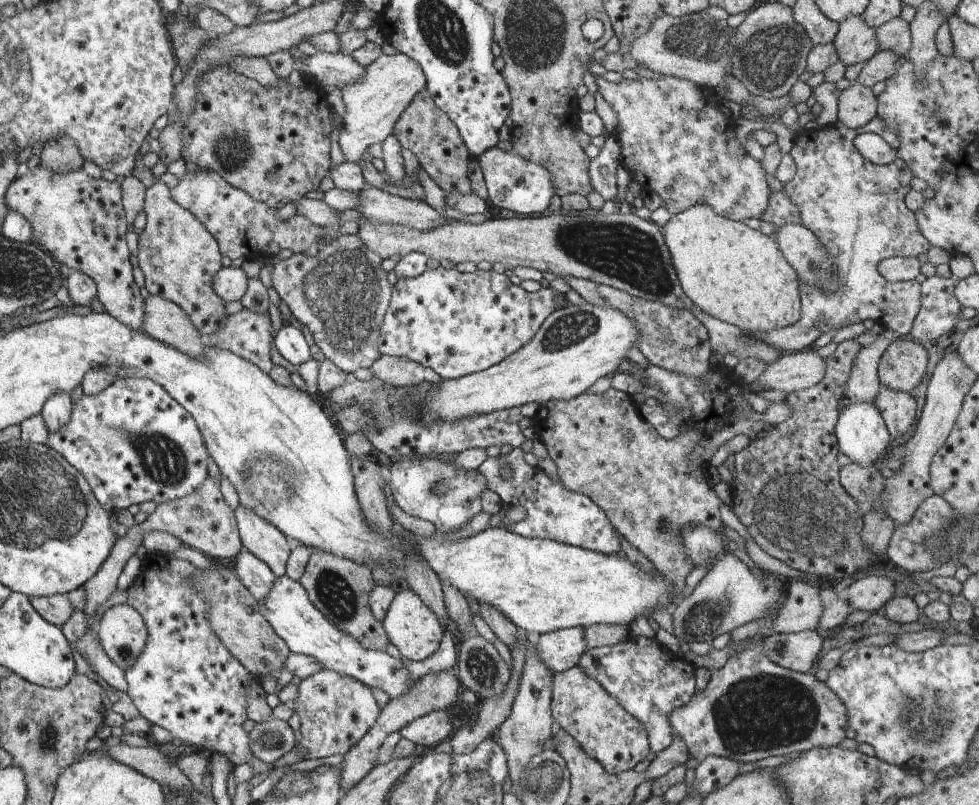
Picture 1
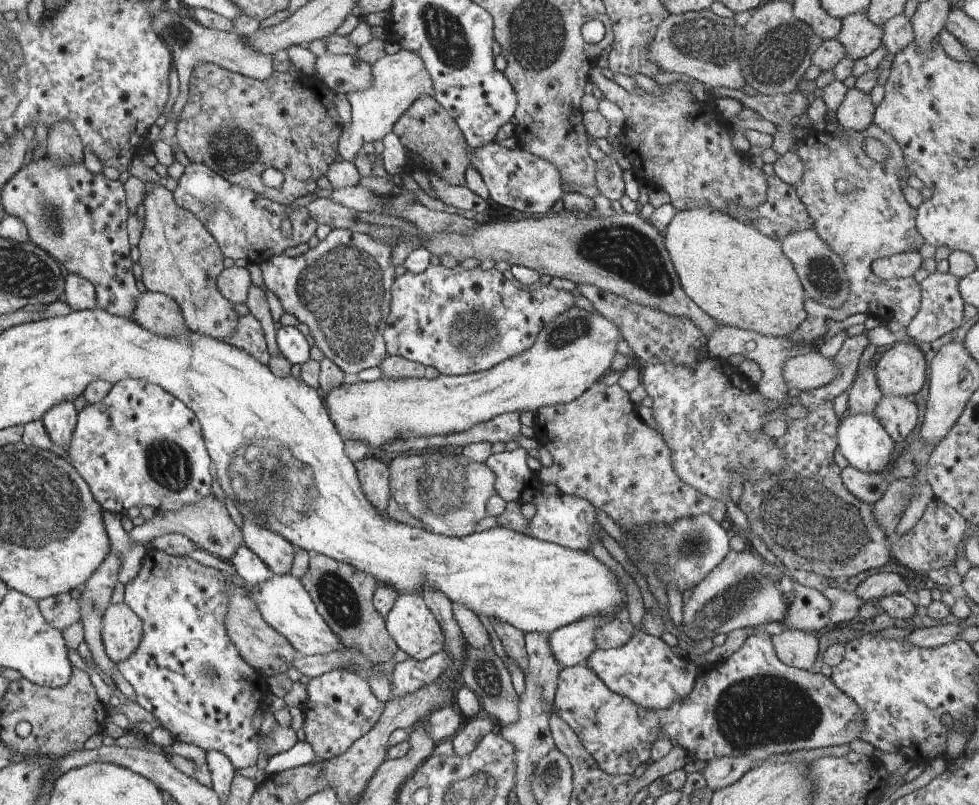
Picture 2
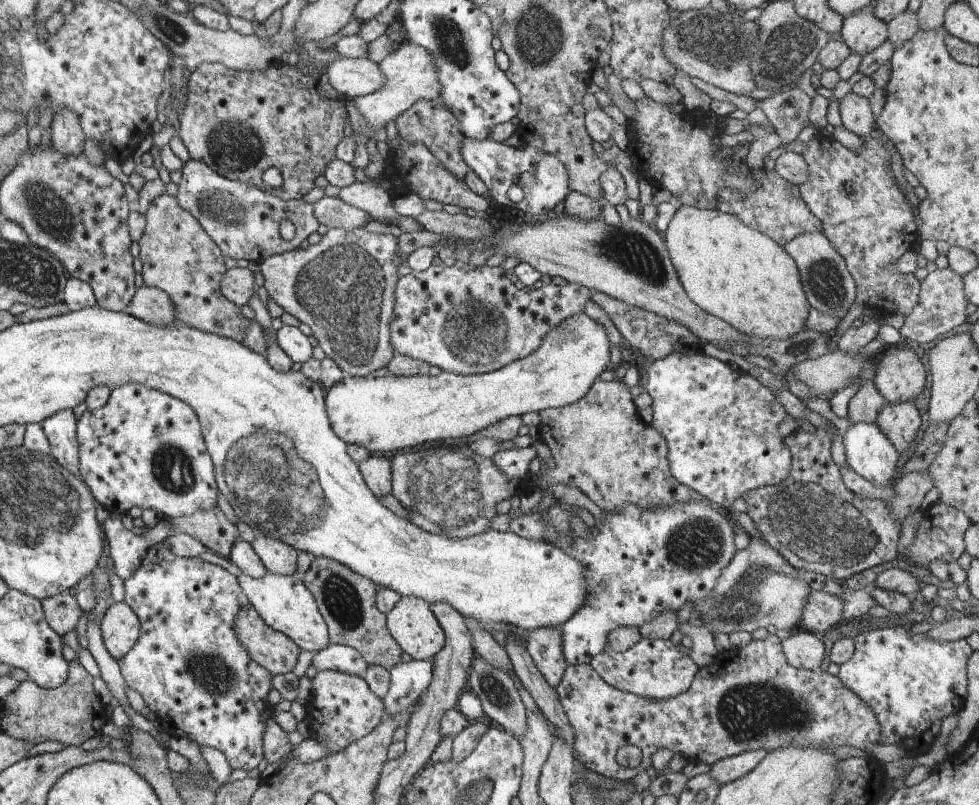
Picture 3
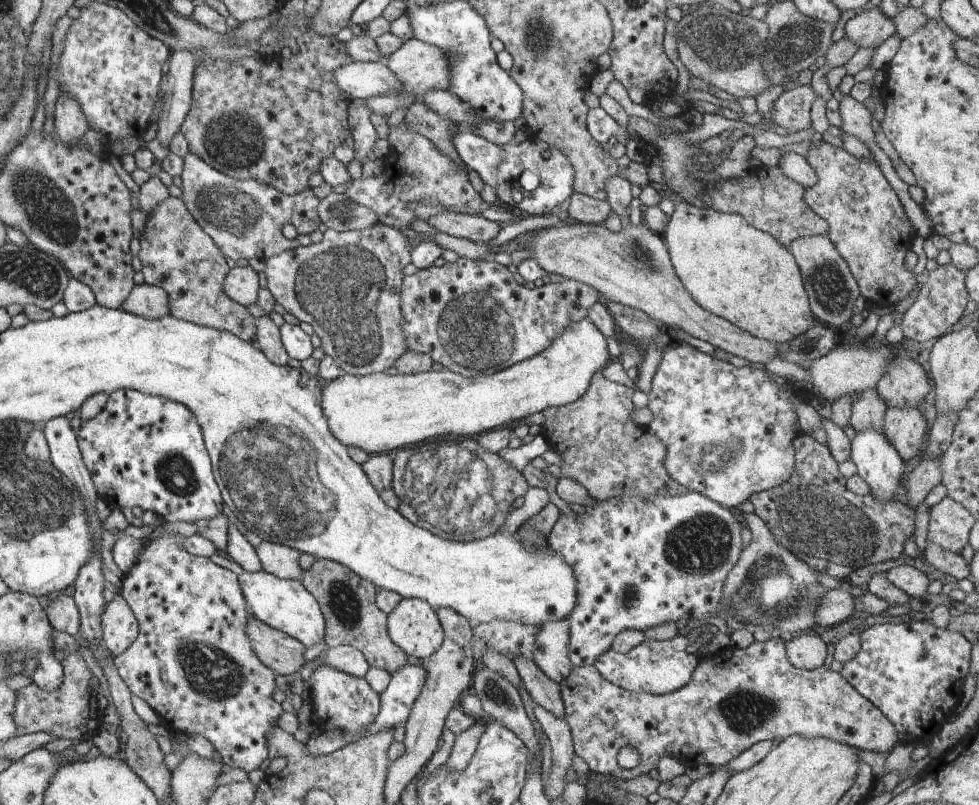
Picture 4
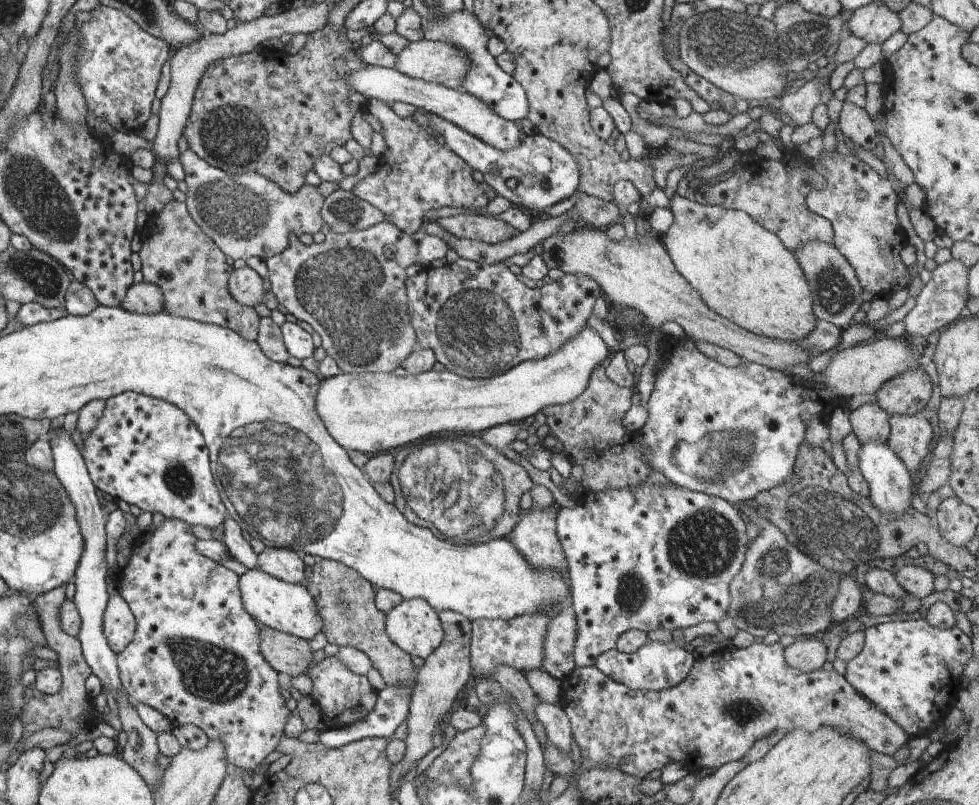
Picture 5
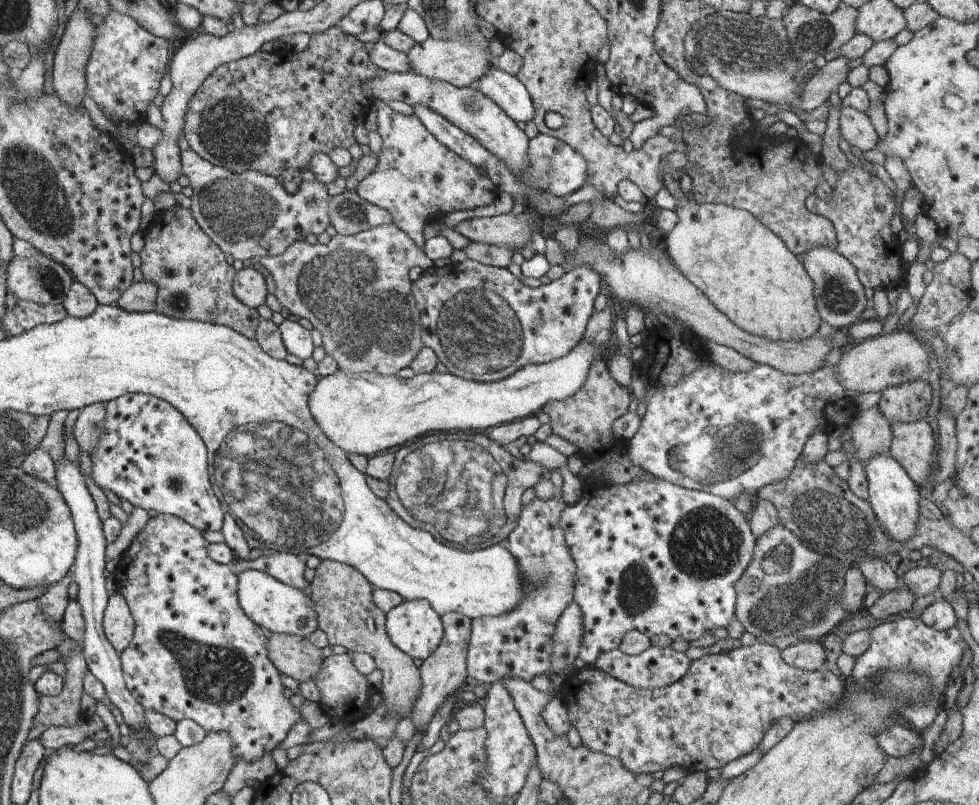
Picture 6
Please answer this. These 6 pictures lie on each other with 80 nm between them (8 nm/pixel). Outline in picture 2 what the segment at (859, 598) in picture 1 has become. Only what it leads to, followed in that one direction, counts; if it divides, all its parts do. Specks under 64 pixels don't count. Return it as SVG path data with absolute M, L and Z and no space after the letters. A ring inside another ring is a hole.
M881 572L868 577L858 585L855 591L863 598L864 602L871 600L877 605L879 598L883 596L903 595L908 590L908 585L902 575L894 572Z

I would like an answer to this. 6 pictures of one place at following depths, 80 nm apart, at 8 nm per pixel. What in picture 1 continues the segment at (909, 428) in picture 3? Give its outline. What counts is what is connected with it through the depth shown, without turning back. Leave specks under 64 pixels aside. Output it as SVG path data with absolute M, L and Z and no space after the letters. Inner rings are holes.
M881 386L873 404L884 419L892 440L906 434L916 420L916 400L910 393L893 391Z

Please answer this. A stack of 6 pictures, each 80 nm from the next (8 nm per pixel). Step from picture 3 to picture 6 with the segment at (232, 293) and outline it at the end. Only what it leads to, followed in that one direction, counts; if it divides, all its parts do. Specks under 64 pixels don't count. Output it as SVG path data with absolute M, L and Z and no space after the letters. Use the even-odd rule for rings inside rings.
M246 267L239 271L234 283L234 292L243 304L251 308L265 305L266 296L269 294L266 290L264 276L252 267Z

